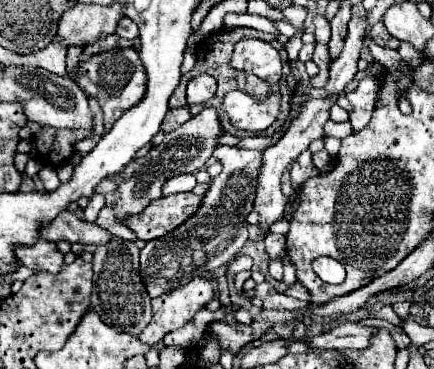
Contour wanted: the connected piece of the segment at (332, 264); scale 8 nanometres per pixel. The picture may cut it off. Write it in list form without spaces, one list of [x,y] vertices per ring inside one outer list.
[[[324,256],[316,258],[312,262],[312,268],[322,281],[330,282],[330,284],[342,284],[346,278],[344,266],[334,258],[324,258]]]

